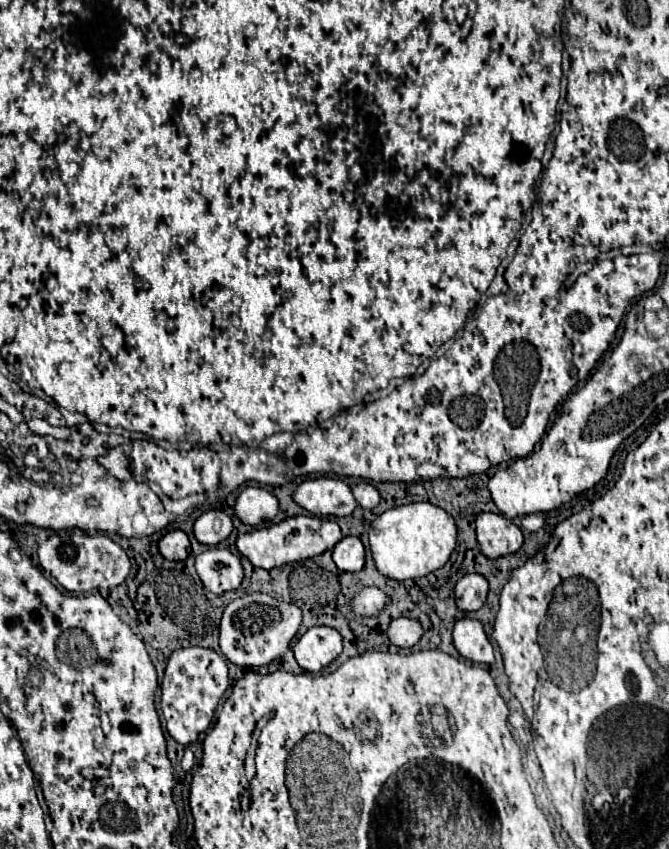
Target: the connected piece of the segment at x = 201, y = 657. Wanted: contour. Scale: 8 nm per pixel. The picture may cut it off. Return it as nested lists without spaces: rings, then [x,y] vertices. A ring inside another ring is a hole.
[[[183,648],[171,654],[165,678],[161,684],[161,710],[165,716],[165,728],[171,738],[183,746],[197,742],[199,734],[205,732],[213,720],[213,712],[229,686],[225,660],[209,648]]]

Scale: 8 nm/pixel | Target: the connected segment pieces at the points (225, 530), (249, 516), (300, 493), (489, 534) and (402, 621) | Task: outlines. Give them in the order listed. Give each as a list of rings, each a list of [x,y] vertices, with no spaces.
[[[223,510],[203,512],[193,524],[193,536],[205,546],[217,546],[231,534],[231,530],[231,518]]]
[[[243,488],[235,502],[235,516],[249,526],[271,522],[279,512],[277,498],[263,488]]]
[[[325,476],[303,480],[293,492],[293,500],[315,516],[349,516],[357,508],[349,486]]]
[[[483,512],[477,516],[477,542],[487,558],[501,558],[513,554],[523,544],[521,530],[501,514]]]
[[[397,618],[389,624],[389,640],[391,644],[399,646],[399,648],[411,648],[415,646],[421,636],[423,636],[423,628],[417,620],[411,618]]]

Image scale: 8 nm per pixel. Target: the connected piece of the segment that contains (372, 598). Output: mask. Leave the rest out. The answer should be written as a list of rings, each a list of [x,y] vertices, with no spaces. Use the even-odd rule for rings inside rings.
[[[365,586],[361,588],[353,600],[349,602],[349,610],[353,616],[377,616],[379,612],[383,612],[389,604],[389,594],[383,592],[381,588],[375,586]]]

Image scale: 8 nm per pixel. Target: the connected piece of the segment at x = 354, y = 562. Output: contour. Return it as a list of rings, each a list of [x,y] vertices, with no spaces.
[[[345,536],[333,548],[333,562],[343,572],[359,572],[365,564],[365,548],[359,538]]]

